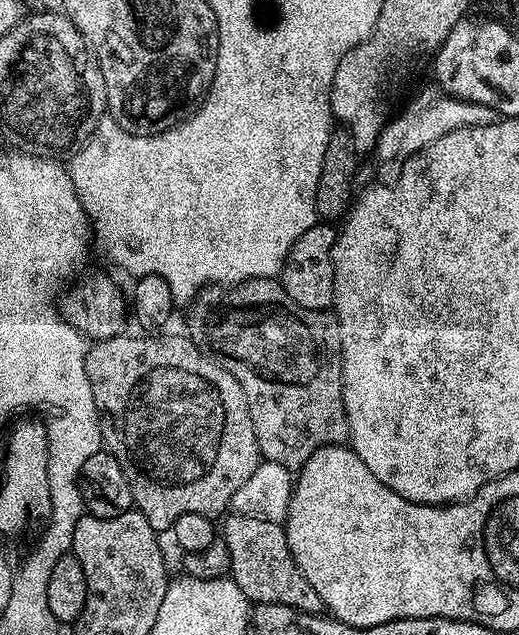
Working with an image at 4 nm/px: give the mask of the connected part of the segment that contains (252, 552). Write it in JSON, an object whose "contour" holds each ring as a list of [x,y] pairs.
{"contour":[[[230,513],[225,520],[223,540],[231,556],[229,574],[233,582],[239,584],[250,603],[283,604],[299,612],[312,614],[320,614],[325,610],[323,600],[319,600],[319,592],[315,592],[315,588],[307,584],[307,576],[303,576],[301,569],[295,564],[282,523],[255,520],[255,516],[235,513]]]}

